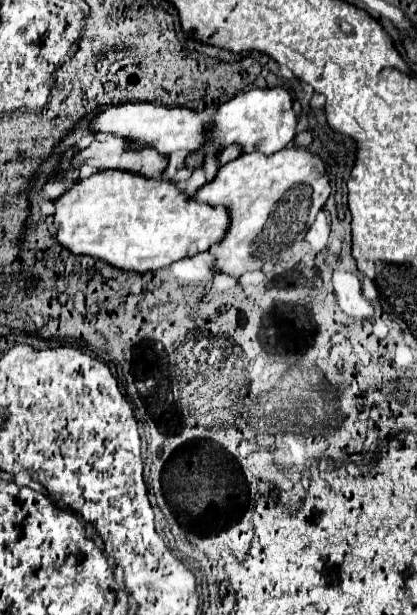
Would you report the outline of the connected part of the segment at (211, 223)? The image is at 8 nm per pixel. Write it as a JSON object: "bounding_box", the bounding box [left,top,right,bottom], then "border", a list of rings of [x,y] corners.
{"bounding_box":[54,170,230,272],"border":[[[104,170],[92,174],[90,178],[78,180],[72,190],[64,192],[56,200],[54,226],[58,226],[56,240],[72,254],[100,258],[122,270],[148,272],[160,270],[164,266],[170,266],[172,262],[210,250],[210,246],[218,244],[228,232],[230,214],[224,206],[210,206],[200,200],[194,200],[170,180],[144,178],[128,170]]]}

